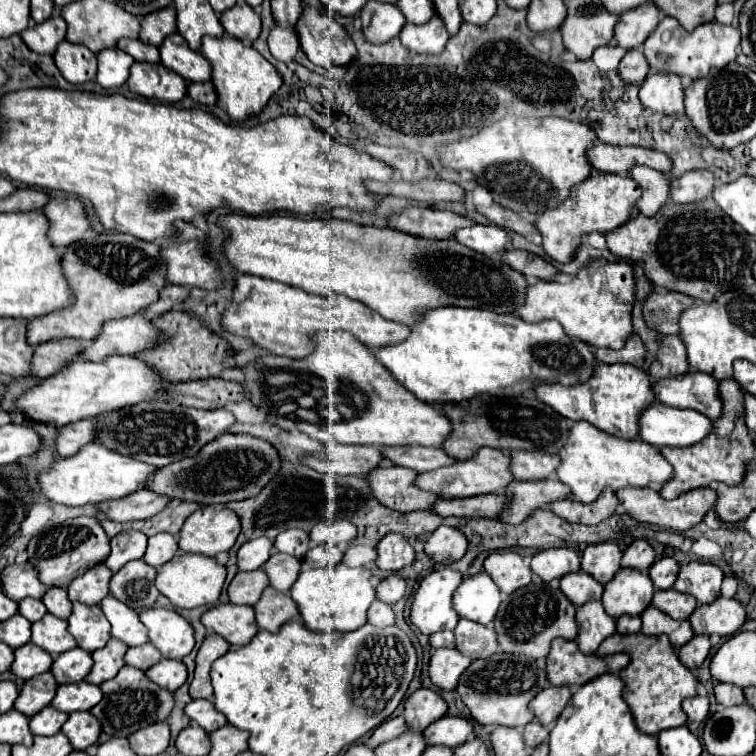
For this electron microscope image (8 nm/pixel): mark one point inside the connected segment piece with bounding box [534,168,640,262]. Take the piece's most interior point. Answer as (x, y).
(602, 202)

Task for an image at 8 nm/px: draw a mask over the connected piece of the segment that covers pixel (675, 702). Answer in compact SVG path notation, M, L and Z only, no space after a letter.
M642 632L636 636L620 636L612 634L604 640L604 644L596 650L600 656L608 656L612 652L628 652L630 664L620 672L620 678L626 682L624 688L624 700L630 706L630 712L636 720L638 730L646 734L658 734L668 728L678 728L686 724L686 714L682 710L682 700L696 696L698 680L694 674L684 668L684 664L678 660L678 654L674 652L674 646L670 644L666 634L660 636L644 636Z

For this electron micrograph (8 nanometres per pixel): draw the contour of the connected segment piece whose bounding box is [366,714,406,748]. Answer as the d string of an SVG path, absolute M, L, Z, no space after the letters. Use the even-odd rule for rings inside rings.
M400 714L400 716L388 718L386 722L382 722L382 724L370 734L370 738L366 740L366 746L376 748L376 746L380 746L382 742L388 742L388 740L392 740L392 738L398 738L402 732L406 732L406 720L404 720L404 716Z

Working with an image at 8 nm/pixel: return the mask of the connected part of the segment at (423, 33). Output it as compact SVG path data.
M432 16L426 24L406 24L400 32L402 44L416 54L440 54L448 42L450 34L444 30L440 16Z

